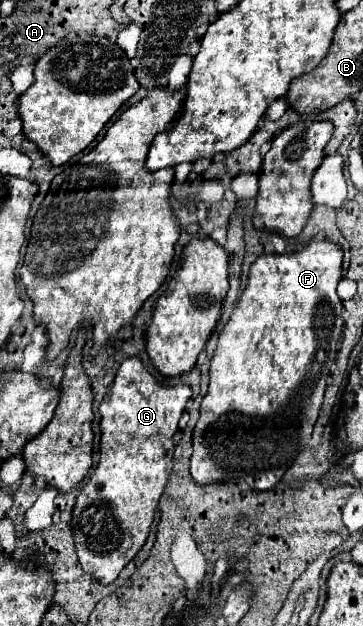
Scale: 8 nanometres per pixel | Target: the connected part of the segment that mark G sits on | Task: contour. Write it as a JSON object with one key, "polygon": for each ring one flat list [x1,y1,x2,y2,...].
{"polygon":[[130,357,120,365,112,387,108,389,104,401,100,403,100,413,102,413,100,461,76,499,70,525,82,569,92,577,98,577,98,581,104,585,112,583,118,577,118,573,126,567,126,563,130,563,146,543,158,501,172,473,172,457,174,457,172,437,178,431,180,415,190,397,192,389,188,385,164,387,156,383,156,379,144,369,138,357]]}

